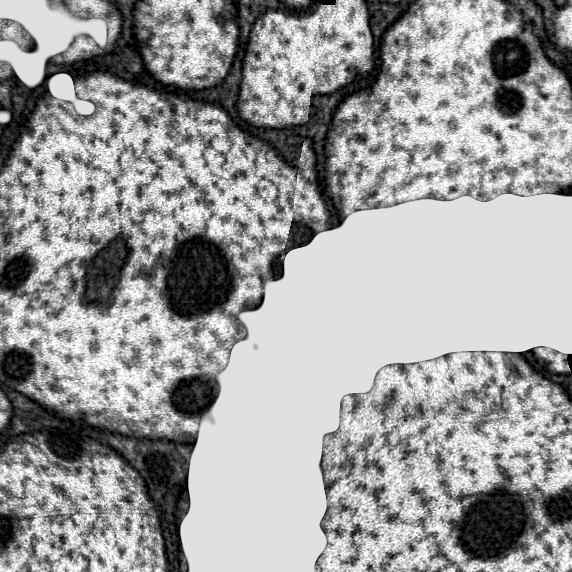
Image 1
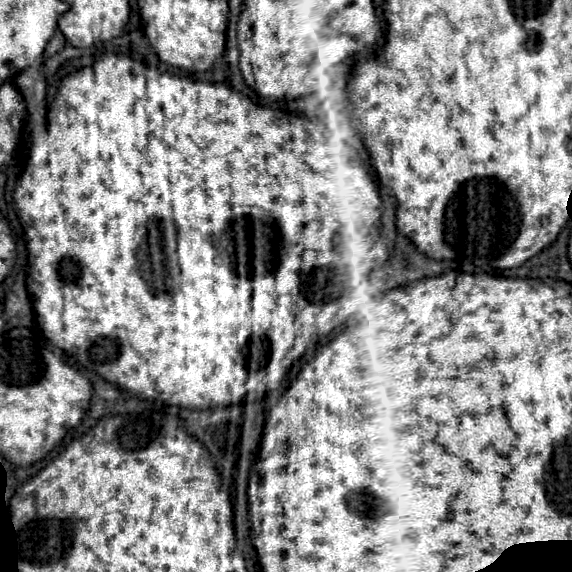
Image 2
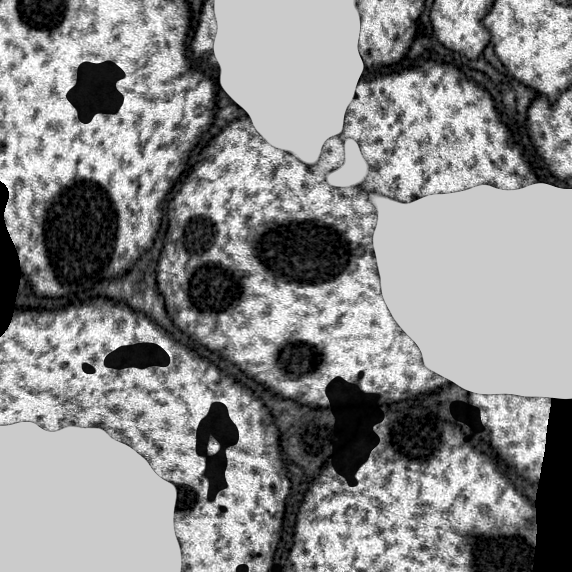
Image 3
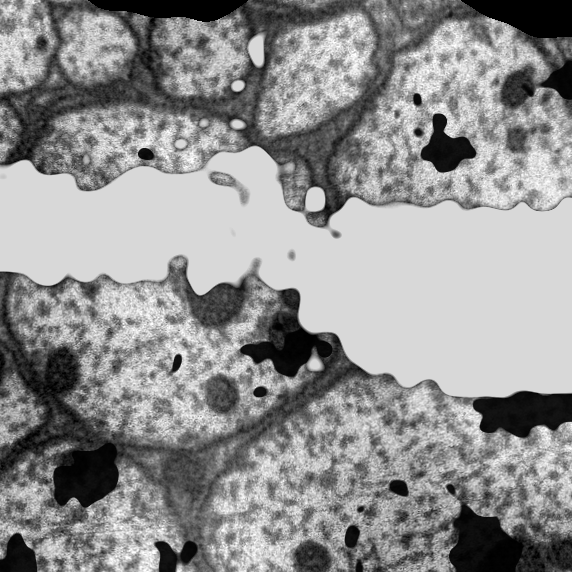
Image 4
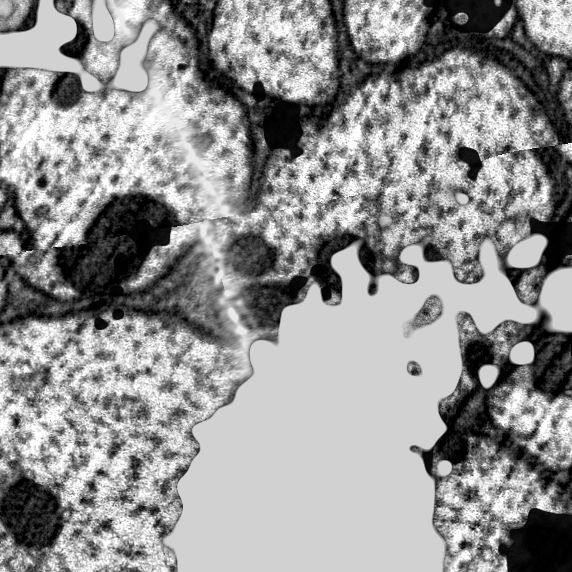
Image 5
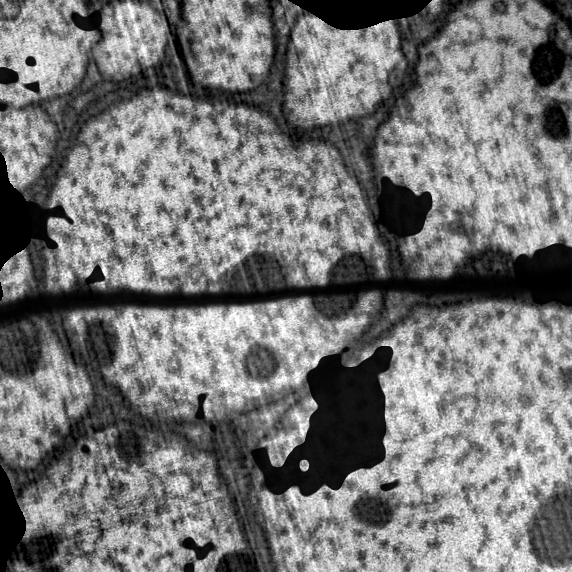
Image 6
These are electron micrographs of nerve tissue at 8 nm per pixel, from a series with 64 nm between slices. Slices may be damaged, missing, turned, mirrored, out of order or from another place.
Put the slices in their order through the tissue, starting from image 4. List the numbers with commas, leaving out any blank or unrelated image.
4, 6, 5, 1, 2, 3

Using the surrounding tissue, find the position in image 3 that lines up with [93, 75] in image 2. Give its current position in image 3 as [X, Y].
[462, 84]

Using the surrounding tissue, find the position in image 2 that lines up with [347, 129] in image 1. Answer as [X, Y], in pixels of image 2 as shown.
[365, 97]

